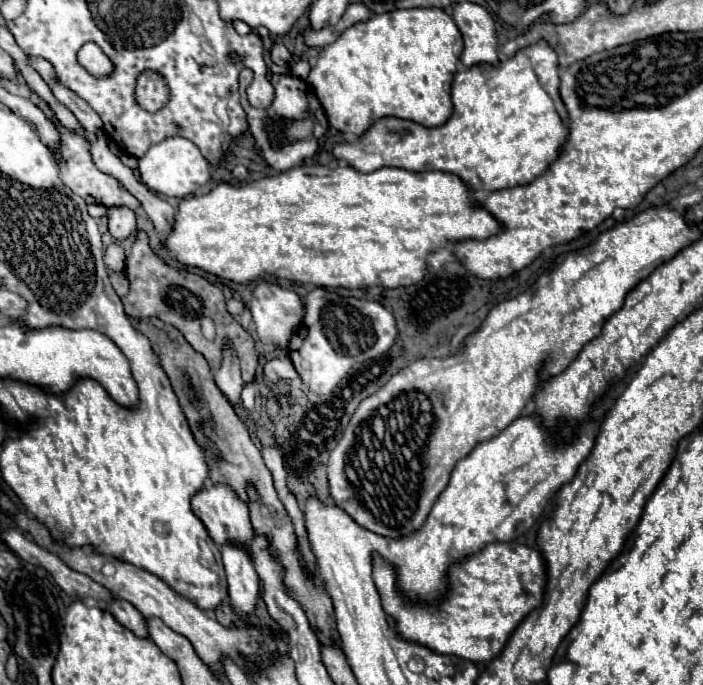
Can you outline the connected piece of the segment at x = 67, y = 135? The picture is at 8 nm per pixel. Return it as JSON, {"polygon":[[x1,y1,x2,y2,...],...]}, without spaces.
{"polygon":[[60,128,60,134,62,134,62,146,60,146,60,156,62,156,62,164,58,164,58,174,62,178,62,182,74,192,78,194,82,200,86,202,94,202,94,204,102,204,102,206,126,206,126,208,138,208,138,200,112,176,100,172,92,158,90,158,90,146,88,142,76,134,76,132,70,132,66,128]]}

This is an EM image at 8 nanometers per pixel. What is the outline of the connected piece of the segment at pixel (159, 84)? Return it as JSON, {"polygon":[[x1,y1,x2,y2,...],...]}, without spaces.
{"polygon":[[144,72,138,78,136,98,144,110,156,112,158,108,162,108,168,102,168,86,158,74]]}

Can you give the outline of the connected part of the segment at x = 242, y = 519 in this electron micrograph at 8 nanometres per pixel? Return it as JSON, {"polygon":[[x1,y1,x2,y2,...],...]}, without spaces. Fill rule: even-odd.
{"polygon":[[206,484,206,486,202,486,192,496,190,506,192,506,192,512,206,526,210,538,216,544,236,542,236,544,250,546,250,540,252,540,252,524,250,524,250,516,248,516,248,506,246,506,246,502,228,484,210,484,210,486]]}

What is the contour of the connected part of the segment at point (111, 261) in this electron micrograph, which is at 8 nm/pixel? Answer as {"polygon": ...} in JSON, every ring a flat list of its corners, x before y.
{"polygon":[[114,242,112,246,106,248,106,256,104,256,104,262,106,266,112,270,112,272,120,272,124,268,124,248]]}

